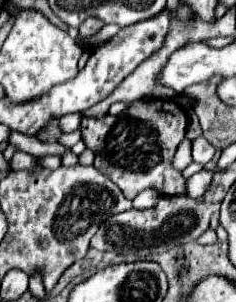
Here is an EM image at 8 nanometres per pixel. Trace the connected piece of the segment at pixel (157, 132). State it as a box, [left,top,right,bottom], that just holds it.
[81,99,187,199]

